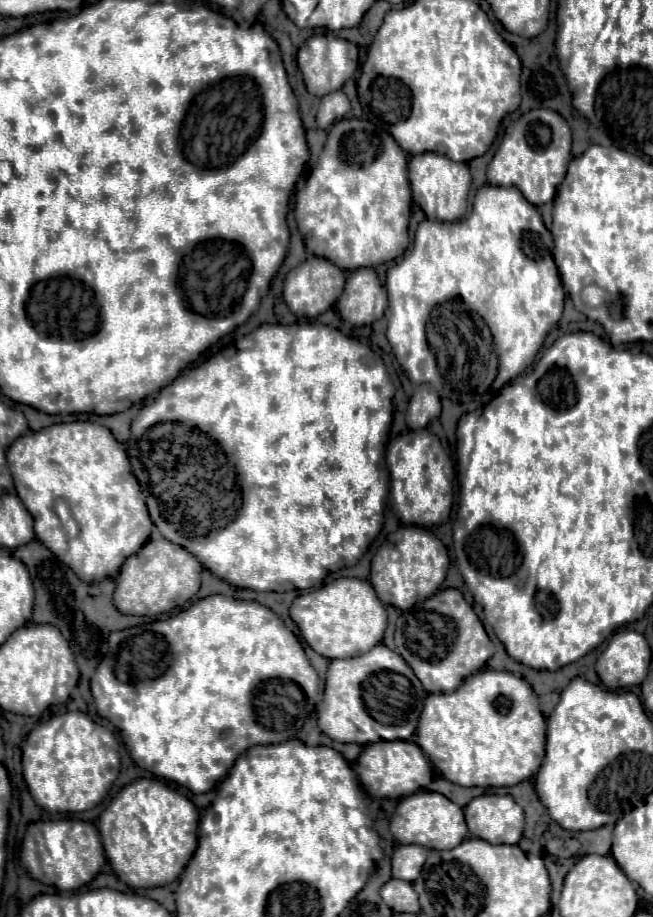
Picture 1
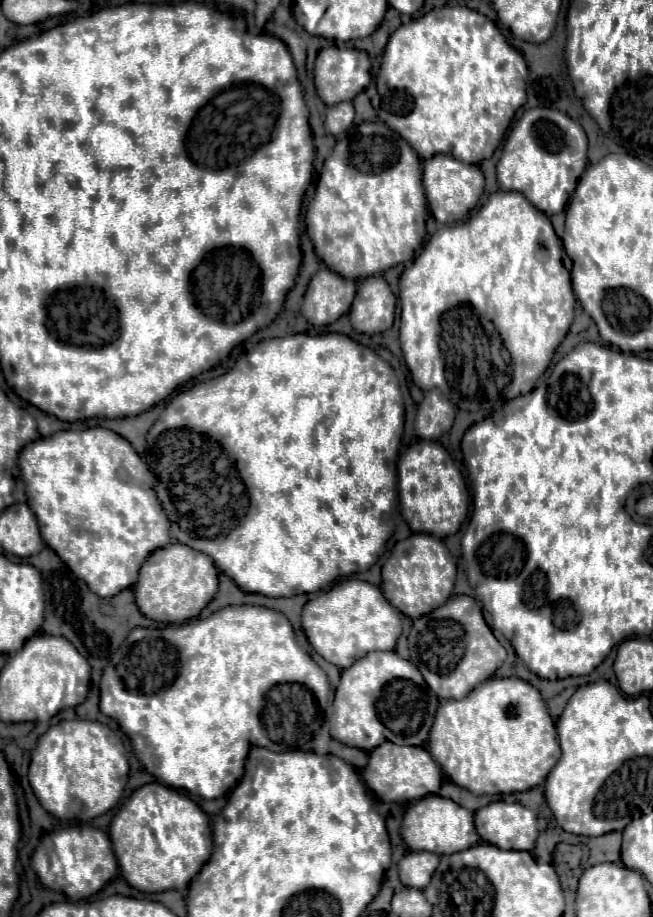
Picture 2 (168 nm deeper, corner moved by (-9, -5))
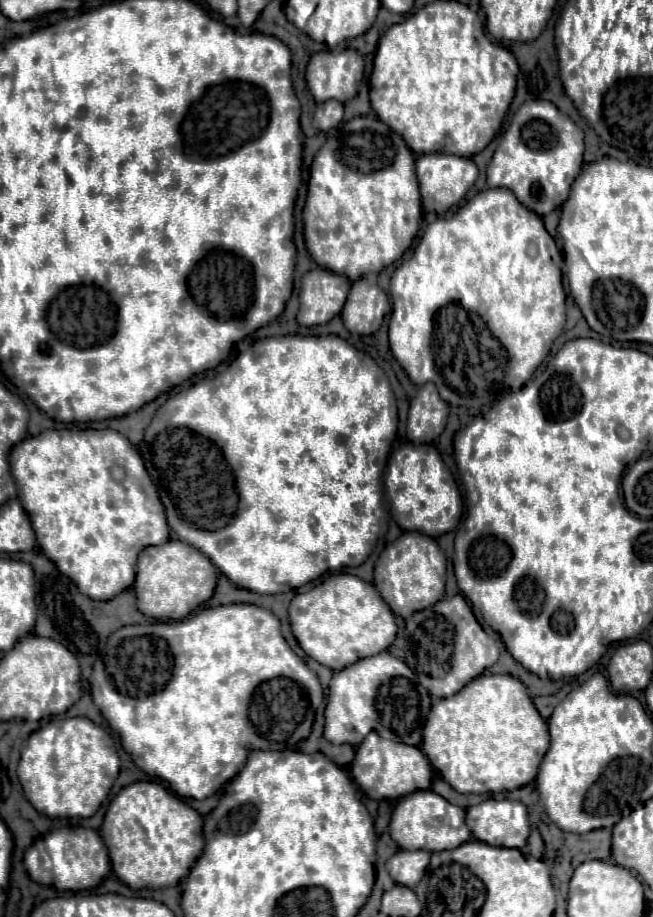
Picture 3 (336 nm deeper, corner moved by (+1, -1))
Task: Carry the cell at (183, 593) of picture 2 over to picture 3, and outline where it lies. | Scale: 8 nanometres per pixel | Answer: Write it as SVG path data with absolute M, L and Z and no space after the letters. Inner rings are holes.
M170 539L158 547L146 547L136 565L136 609L154 619L184 619L208 601L216 587L216 567L196 547Z

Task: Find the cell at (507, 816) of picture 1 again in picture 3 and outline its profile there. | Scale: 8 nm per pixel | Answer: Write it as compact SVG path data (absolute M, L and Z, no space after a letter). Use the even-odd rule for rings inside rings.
M486 799L466 809L465 823L478 841L522 849L530 835L528 813L520 801Z

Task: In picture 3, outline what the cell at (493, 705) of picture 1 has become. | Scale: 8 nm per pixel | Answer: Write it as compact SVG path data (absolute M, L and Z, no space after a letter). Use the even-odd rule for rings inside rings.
M480 675L452 697L438 699L426 717L422 753L458 793L512 791L534 781L550 735L524 683L512 675Z

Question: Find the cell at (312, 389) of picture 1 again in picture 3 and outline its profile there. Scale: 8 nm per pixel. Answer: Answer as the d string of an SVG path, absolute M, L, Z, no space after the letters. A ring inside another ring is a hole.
M284 335L256 341L250 349L240 352L224 373L217 373L214 369L191 378L193 377L196 378L194 383L186 380L182 386L171 389L177 389L173 394L169 391L166 403L156 411L144 435L144 445L150 459L150 465L146 465L146 469L162 499L170 529L184 543L198 547L198 551L202 551L234 585L256 593L282 593L298 589L330 571L342 571L362 565L380 533L380 523L384 517L382 475L398 427L394 393L390 389L386 373L376 365L376 361L338 335Z

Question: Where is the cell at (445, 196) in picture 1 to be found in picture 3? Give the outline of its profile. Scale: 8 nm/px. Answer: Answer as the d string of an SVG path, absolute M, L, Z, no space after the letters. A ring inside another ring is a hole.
M430 153L422 155L416 161L416 175L420 183L420 195L422 195L422 205L430 213L442 213L456 205L468 191L470 185L478 179L478 167L474 165L472 159L456 157L456 155L446 155L446 153Z

